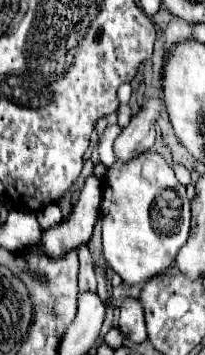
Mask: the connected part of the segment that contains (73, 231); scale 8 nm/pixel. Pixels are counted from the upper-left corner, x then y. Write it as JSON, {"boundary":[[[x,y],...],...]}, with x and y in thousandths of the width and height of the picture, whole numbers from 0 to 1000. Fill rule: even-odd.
{"boundary":[[[463,493],[424,499],[395,555],[356,583],[337,617],[210,662],[210,685],[220,696],[239,696],[229,713],[268,724],[307,724],[337,713],[337,701],[366,707],[395,690],[434,685],[483,611],[493,544],[502,544],[502,504]]]}

